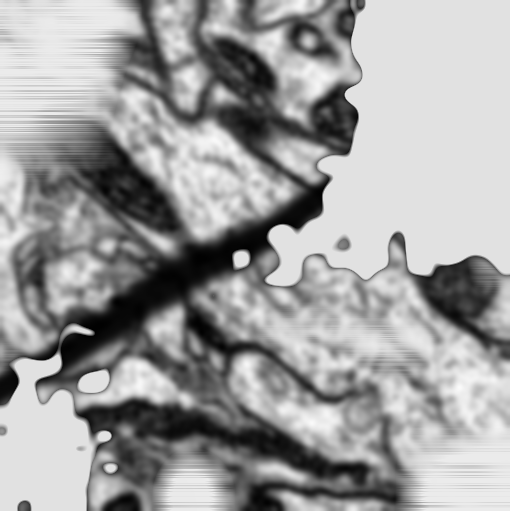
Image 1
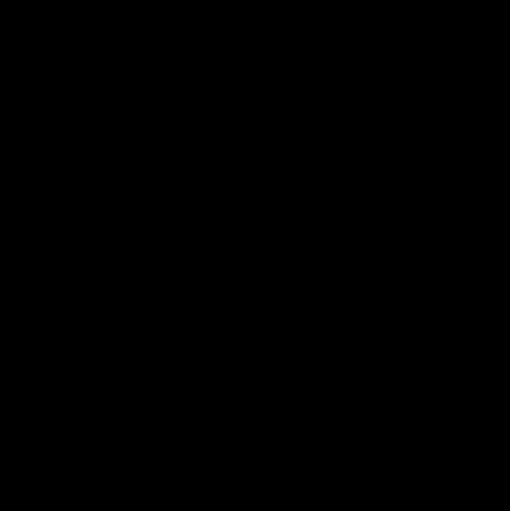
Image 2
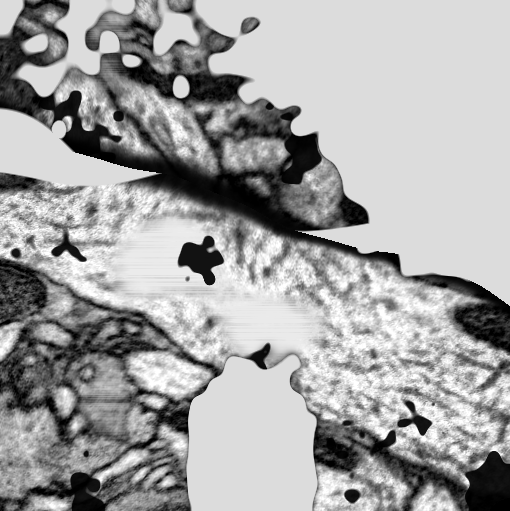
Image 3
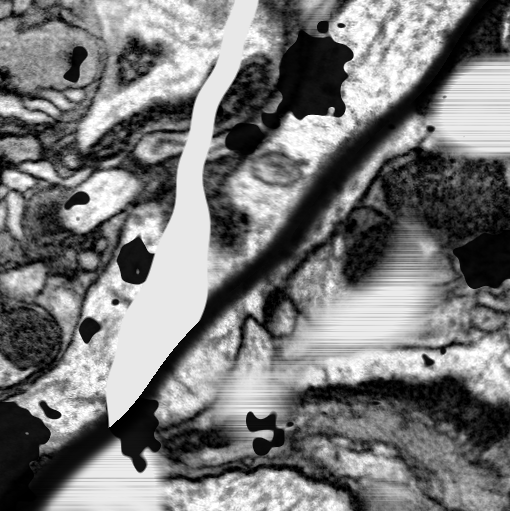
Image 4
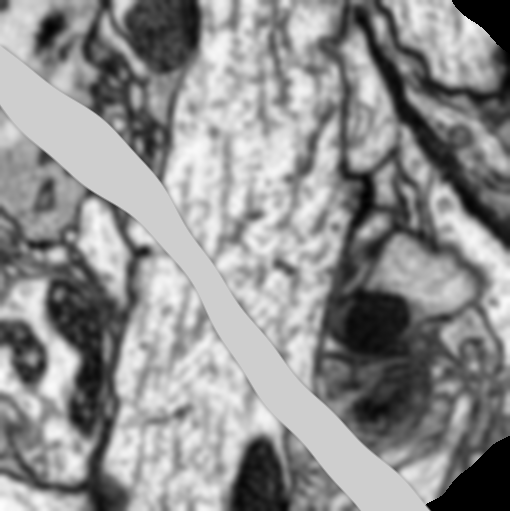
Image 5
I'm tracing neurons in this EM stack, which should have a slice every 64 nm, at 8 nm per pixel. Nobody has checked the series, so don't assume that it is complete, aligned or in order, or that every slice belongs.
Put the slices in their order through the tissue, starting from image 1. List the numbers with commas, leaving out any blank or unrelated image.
1, 5, 3, 4

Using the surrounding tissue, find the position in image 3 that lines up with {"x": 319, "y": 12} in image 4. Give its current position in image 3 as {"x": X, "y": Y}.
{"x": 402, "y": 480}

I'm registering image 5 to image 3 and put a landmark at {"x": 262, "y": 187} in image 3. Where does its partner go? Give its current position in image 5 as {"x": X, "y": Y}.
{"x": 361, "y": 219}

